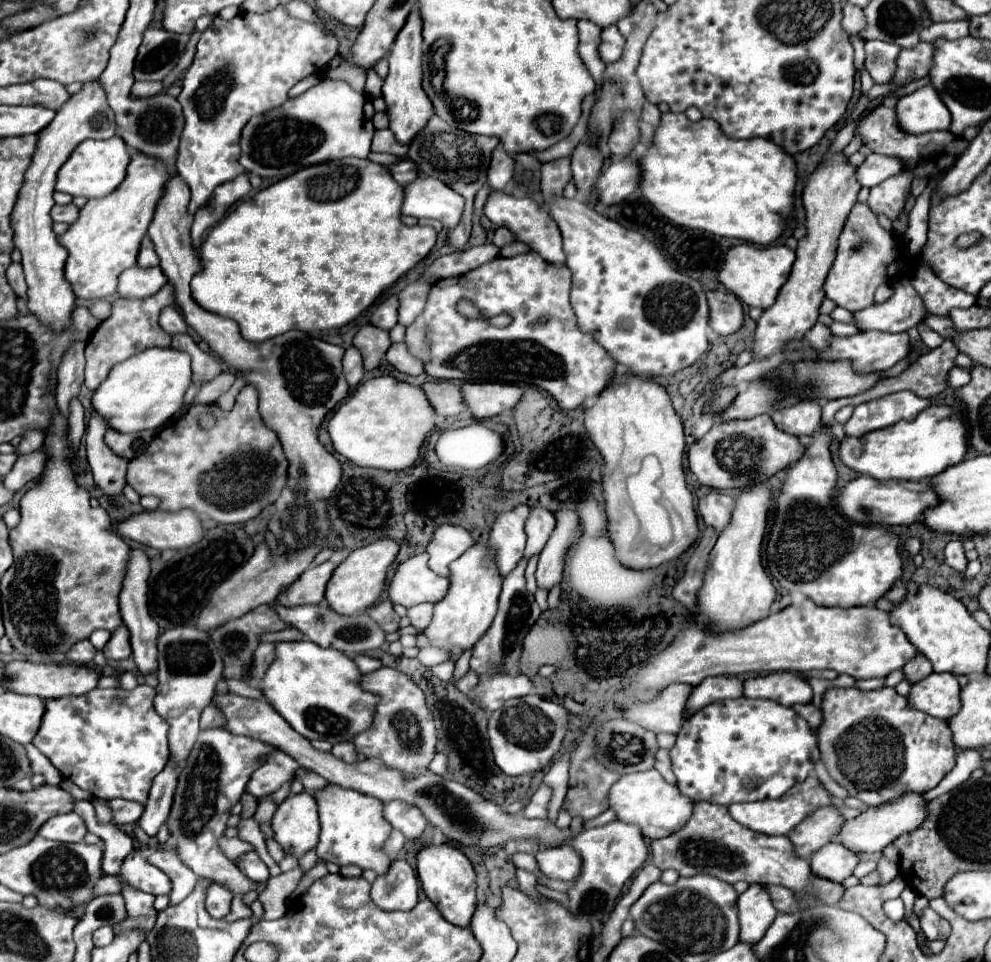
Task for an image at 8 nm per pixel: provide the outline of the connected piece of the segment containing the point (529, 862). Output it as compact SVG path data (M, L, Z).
M515 853L513 856L513 864L515 867L527 869L527 871L531 871L531 873L535 873L535 875L541 875L539 869L537 869L537 865L535 865L535 857L529 855L529 853Z

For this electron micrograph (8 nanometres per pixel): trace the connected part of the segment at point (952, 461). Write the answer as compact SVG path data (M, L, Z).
M933 405L925 411L921 411L913 421L899 421L891 427L871 431L863 437L845 437L839 445L839 455L841 461L865 475L871 475L879 481L887 479L909 479L909 481L923 481L931 479L939 473L943 473L949 465L957 465L965 459L967 455L967 425L965 425L965 415L961 413L959 407L949 407L949 405Z

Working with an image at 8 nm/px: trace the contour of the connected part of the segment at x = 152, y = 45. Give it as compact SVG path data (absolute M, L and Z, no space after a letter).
M147 29L135 61L137 81L161 81L175 69L189 35L171 33L165 29Z

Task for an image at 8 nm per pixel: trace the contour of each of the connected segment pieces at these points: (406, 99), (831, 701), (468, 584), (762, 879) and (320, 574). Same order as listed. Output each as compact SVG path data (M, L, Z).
M411 11L407 17L405 27L399 31L391 55L389 55L389 75L383 85L383 99L387 103L387 115L389 115L389 129L393 131L395 139L403 145L411 143L415 135L429 123L429 119L435 115L431 99L425 95L421 87L421 17L417 11Z
M855 687L827 689L819 749L829 775L867 807L893 801L907 791L925 793L937 787L955 767L957 755L947 721L907 709L907 699L889 687L875 691L859 691Z
M473 545L463 557L455 559L451 563L451 589L447 593L447 599L435 603L433 619L429 627L423 631L423 635L429 639L431 647L443 649L449 657L453 657L453 649L473 649L473 645L483 637L483 633L489 629L495 613L497 613L497 597L501 593L501 581L483 565L483 547Z
M695 803L693 815L685 827L669 837L651 841L651 855L659 869L675 869L681 877L705 873L731 885L737 881L747 881L761 885L783 885L791 891L811 891L809 861L795 855L795 847L789 837L755 833L735 823L735 819L727 813L727 807L715 803Z
M325 561L317 567L309 567L289 589L279 595L279 603L291 607L291 605L305 605L305 603L321 603L325 595L325 585L335 571L335 561Z

